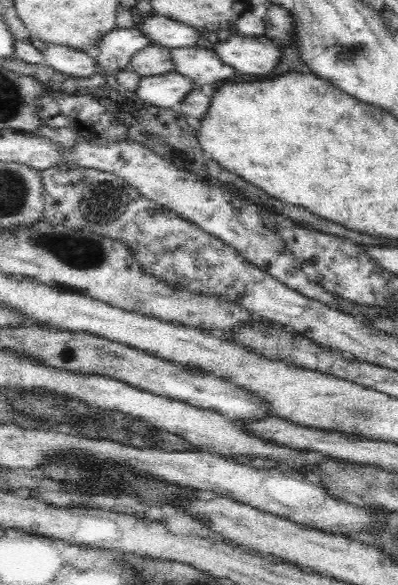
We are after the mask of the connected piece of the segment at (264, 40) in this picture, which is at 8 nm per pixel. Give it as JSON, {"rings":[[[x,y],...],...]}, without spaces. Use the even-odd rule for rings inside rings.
{"rings":[[[223,35],[213,47],[225,65],[245,75],[267,75],[281,61],[281,47],[269,37],[247,37],[247,35]]]}

